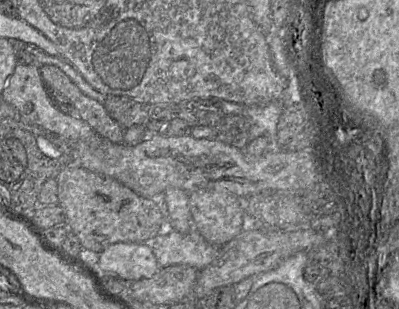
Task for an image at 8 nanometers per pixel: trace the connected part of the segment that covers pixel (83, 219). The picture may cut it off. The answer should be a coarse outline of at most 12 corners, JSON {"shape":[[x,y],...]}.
{"shape":[[82,166],[56,175],[83,249],[145,242],[164,220],[143,197]]}

